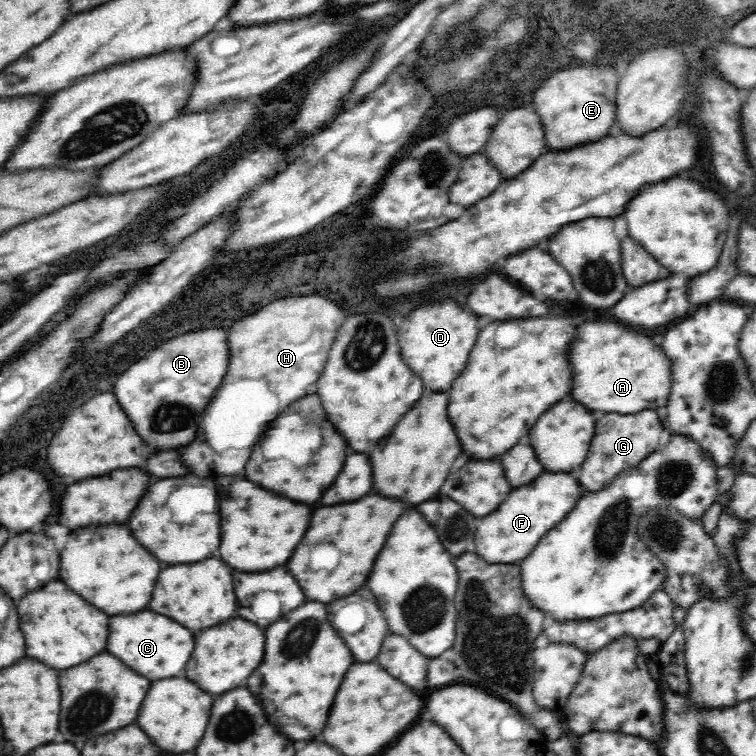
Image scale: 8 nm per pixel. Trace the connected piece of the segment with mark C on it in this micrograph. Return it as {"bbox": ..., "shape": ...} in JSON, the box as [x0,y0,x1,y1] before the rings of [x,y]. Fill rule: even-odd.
{"bbox":[106,612,194,680],"shape":[[[138,612],[128,616],[110,618],[108,628],[108,644],[106,652],[122,660],[126,666],[136,670],[140,676],[148,680],[164,680],[164,678],[184,678],[184,666],[192,652],[194,636],[190,630],[182,628],[174,620],[166,616],[158,616],[154,612]]]}

